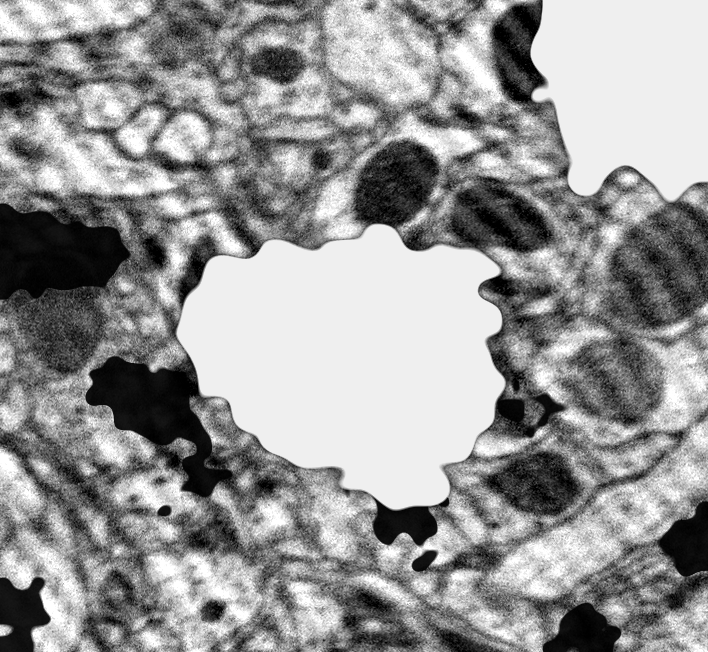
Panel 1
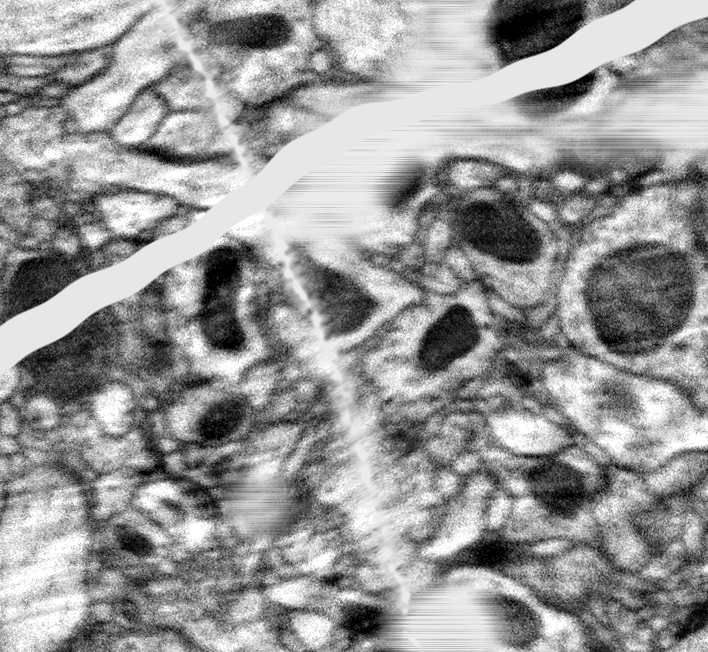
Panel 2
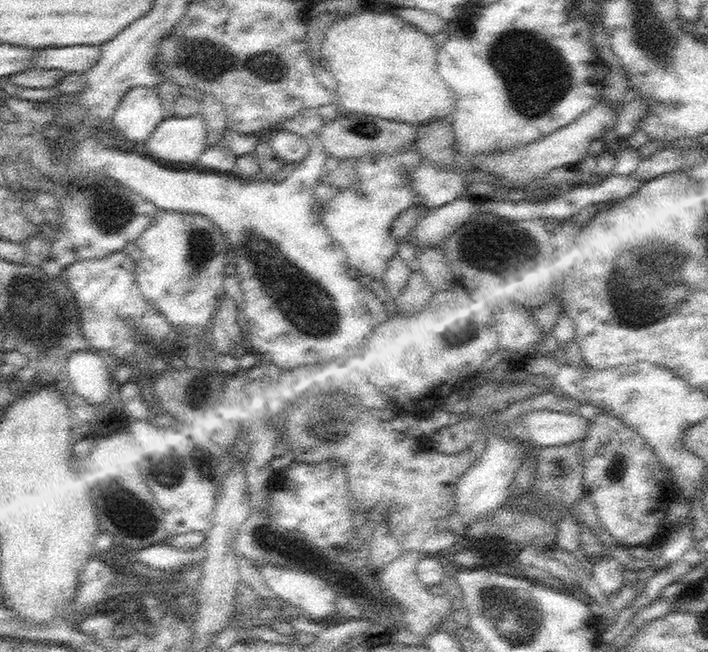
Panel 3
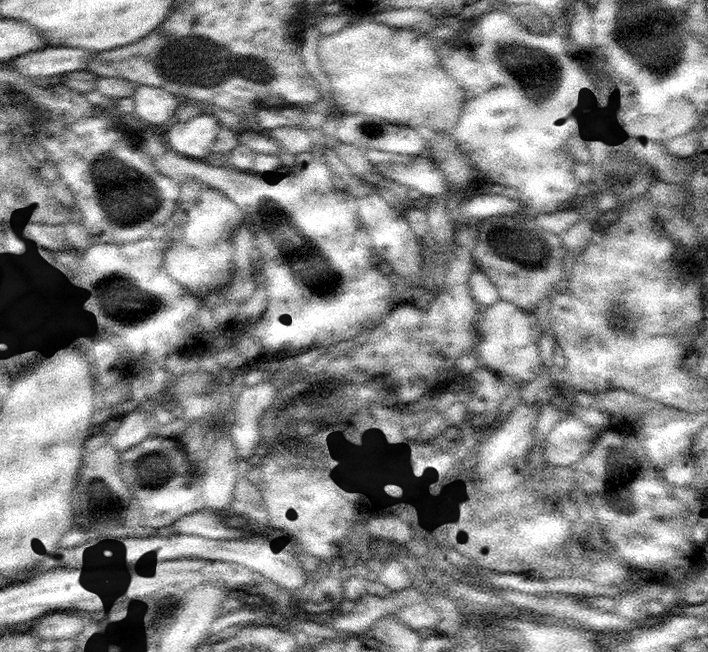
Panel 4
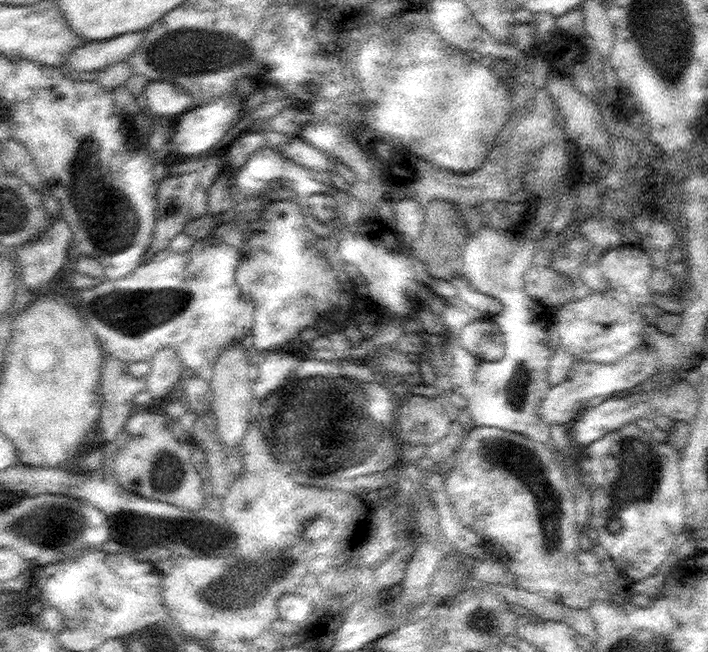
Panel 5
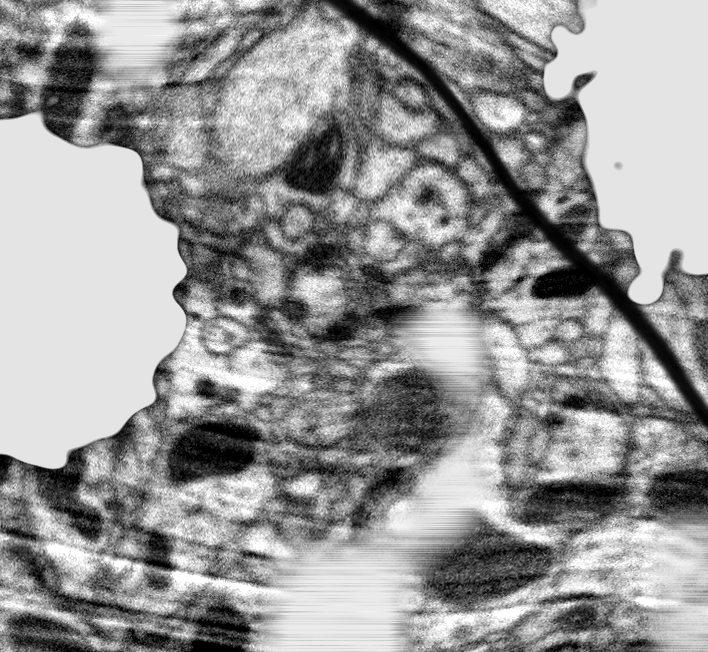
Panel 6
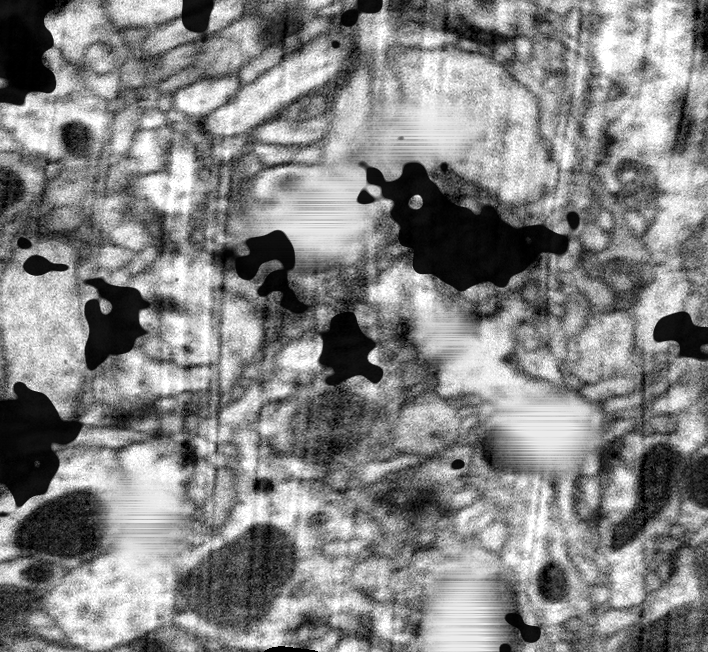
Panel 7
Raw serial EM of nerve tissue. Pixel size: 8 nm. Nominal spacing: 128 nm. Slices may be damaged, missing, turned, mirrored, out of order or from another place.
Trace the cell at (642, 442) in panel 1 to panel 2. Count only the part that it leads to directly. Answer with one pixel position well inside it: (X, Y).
(686, 471)

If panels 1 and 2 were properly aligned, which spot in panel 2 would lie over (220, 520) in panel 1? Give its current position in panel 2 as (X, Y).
(239, 552)

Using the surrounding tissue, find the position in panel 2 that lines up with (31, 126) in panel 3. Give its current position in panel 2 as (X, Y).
(43, 126)

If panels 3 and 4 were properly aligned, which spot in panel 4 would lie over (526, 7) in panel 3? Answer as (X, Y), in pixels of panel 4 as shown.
(522, 4)

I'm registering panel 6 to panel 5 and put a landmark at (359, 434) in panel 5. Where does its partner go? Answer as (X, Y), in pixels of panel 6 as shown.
(387, 419)

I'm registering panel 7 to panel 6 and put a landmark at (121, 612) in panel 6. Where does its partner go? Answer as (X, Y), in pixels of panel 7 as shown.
(589, 609)

